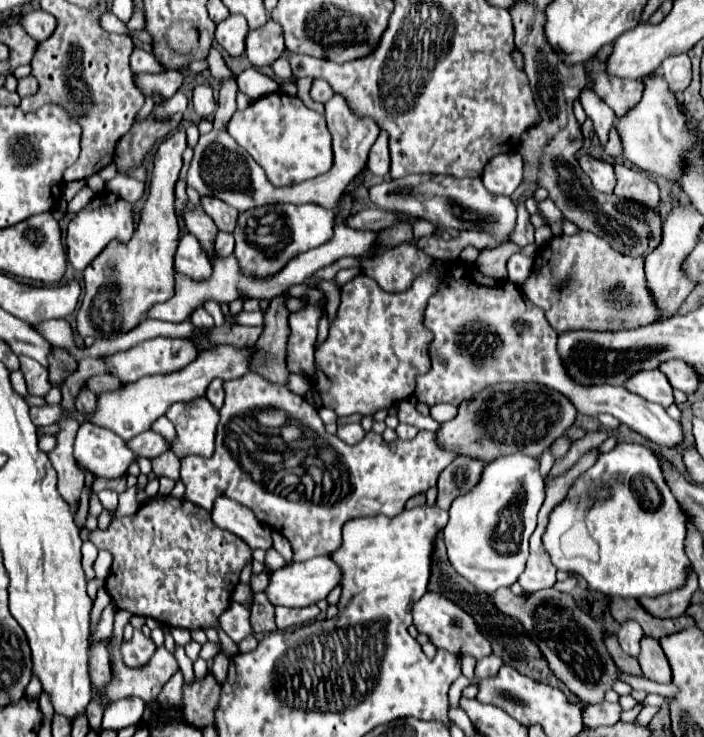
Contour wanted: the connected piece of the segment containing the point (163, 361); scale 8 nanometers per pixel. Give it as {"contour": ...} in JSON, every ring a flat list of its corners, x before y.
{"contour":[[152,338,146,342,140,342,136,346,132,346,126,352,118,352,110,358,106,358,106,364,110,368,110,374,118,376,122,382,136,382,144,376,158,376,158,374,168,374,168,372,178,372,188,366,194,358,198,356,196,346,190,340,168,340,168,338]]}

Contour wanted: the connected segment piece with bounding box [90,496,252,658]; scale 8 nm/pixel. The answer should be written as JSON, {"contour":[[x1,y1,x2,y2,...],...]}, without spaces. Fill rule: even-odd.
{"contour":[[154,496,146,500,136,514,114,518,110,528,90,530,90,542,94,542,100,550,112,552,114,556,110,574,106,578,106,590,116,610,126,610,134,616,154,618,160,624,172,628,214,628,220,636,222,654,226,658,234,658,238,654,238,646,232,642,230,636,226,636,226,632,220,630,218,618,224,610,228,610,232,590,240,580,242,568,248,560,252,560,252,550,242,538,218,528,210,520,208,510,174,496]]}

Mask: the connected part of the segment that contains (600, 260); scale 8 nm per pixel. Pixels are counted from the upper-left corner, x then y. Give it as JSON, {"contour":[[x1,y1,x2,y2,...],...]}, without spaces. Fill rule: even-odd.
{"contour":[[582,230,582,232,576,234,576,236,556,236,556,238,552,238,546,246,540,248,540,252,538,252,538,256,536,256,534,272,532,272,530,278,524,282,524,294,528,296,528,300,532,300,532,304,536,304,536,306,540,306,540,308,544,310,546,320,550,322,550,326,552,326,558,334,568,332,568,330,624,330,624,328,646,326,646,324,652,324,652,322,656,320,656,308,654,308,654,304,652,304,652,298,650,298,650,294,648,294,648,288,646,288,646,292,644,292,644,282,646,282,646,278,644,278,644,258,640,258,640,256,624,256,622,252,616,252,606,240,594,236,594,234,588,232,588,230],[564,278,570,278,568,286,566,286,564,290,556,290,556,284,562,282]]}

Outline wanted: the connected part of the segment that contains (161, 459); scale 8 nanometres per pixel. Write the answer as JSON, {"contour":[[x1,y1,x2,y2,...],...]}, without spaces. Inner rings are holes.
{"contour":[[166,450,164,454,152,458,152,470,158,476,168,476,172,480,178,480,180,478,180,474,178,474,180,472,180,460,172,450]]}

